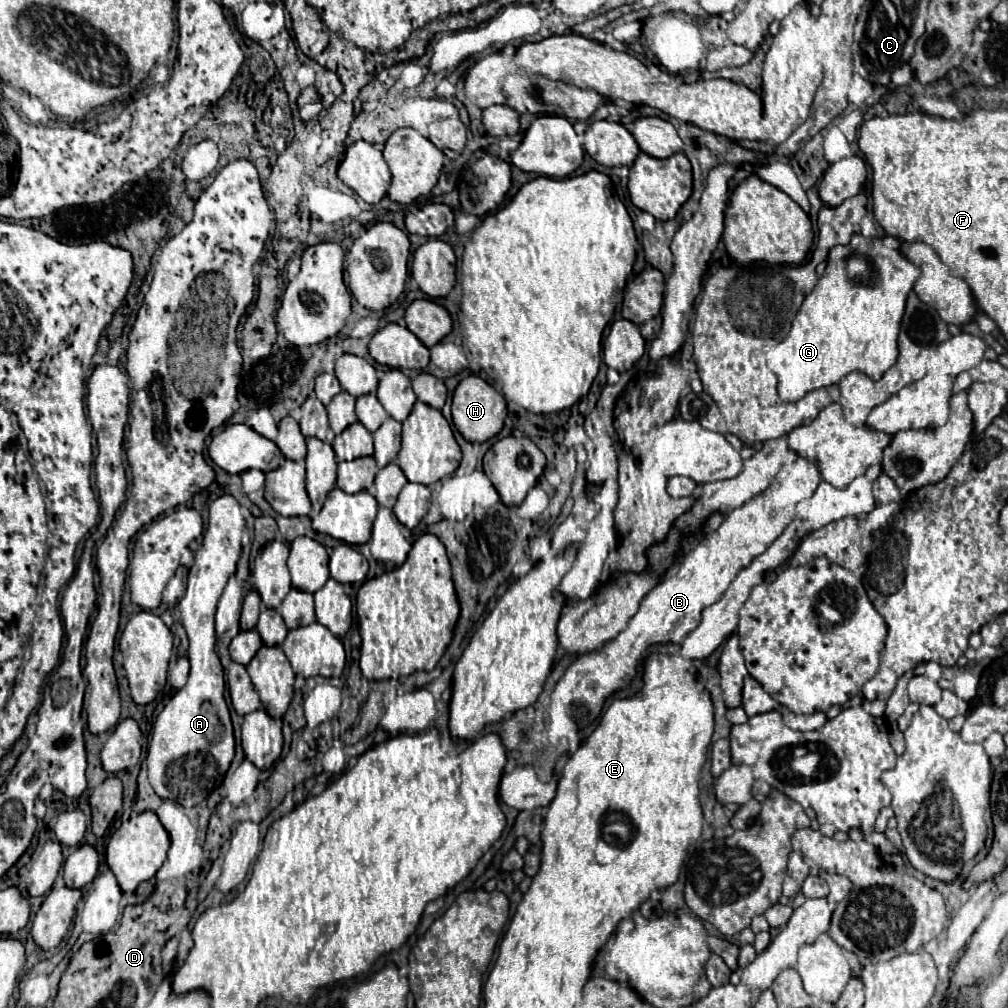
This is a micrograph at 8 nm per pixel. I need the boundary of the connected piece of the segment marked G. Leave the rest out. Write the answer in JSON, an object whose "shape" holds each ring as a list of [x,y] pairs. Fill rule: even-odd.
{"shape":[[[855,234],[855,244],[835,246],[829,252],[827,272],[819,278],[815,290],[805,298],[787,338],[767,352],[767,364],[779,376],[779,396],[783,398],[783,402],[795,402],[811,390],[839,384],[839,380],[853,370],[865,372],[869,378],[879,380],[897,360],[899,322],[905,312],[907,296],[917,280],[919,268],[901,250],[887,248],[881,238],[863,238],[861,234]],[[853,254],[867,260],[871,270],[869,278],[849,278],[847,260]]]}

